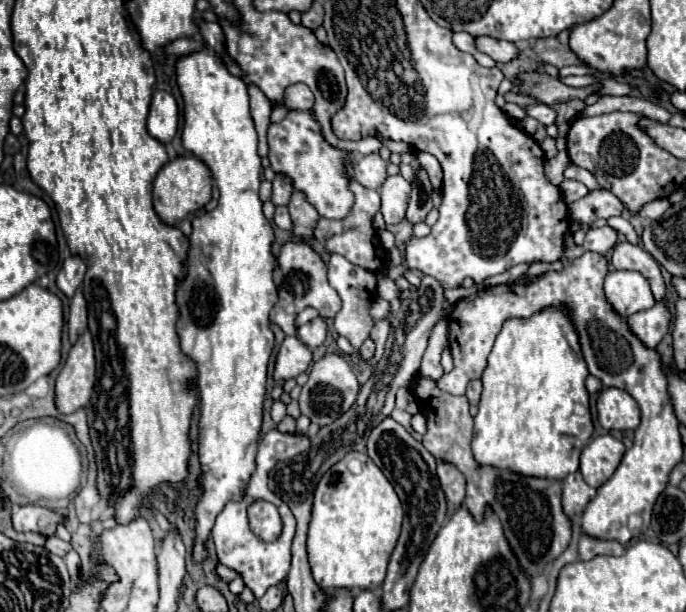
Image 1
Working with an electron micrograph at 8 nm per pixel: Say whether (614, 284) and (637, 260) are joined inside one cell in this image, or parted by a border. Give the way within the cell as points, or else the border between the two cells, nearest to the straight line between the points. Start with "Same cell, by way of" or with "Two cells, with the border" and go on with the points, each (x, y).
Two cells, with the border (612, 268), (614, 270), (640, 271), (649, 280), (651, 291), (653, 292), (653, 295), (655, 296), (656, 300)

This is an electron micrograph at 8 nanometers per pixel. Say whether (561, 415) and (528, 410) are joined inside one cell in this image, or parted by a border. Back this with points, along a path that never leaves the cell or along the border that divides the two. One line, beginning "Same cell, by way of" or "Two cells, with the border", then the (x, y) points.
Same cell, by way of (563, 413), (563, 402)

